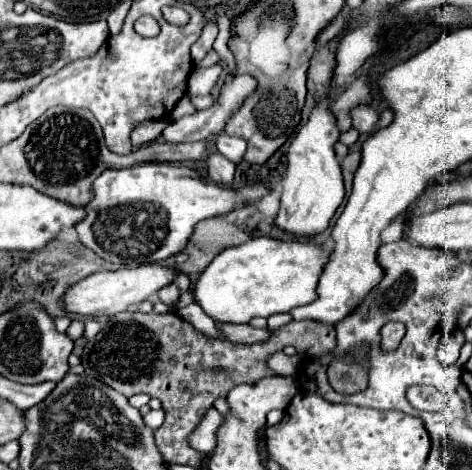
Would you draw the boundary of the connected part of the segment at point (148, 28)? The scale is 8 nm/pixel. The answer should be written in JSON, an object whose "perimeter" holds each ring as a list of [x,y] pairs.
{"perimeter":[[[140,17],[136,23],[134,23],[134,29],[140,33],[143,37],[155,37],[160,33],[160,25],[156,23],[154,17]]]}

